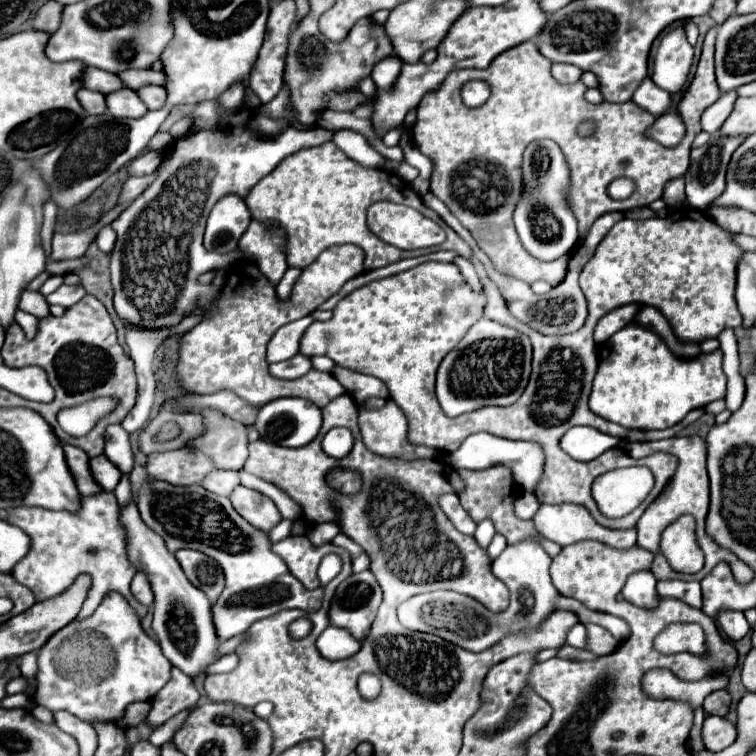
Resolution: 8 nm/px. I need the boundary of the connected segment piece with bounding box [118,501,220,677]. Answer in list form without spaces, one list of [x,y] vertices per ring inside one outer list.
[[[128,501],[124,507],[120,507],[118,517],[122,529],[126,531],[126,553],[128,561],[136,567],[136,571],[144,571],[148,575],[148,581],[154,591],[154,621],[152,629],[160,641],[164,657],[184,671],[186,675],[194,677],[202,673],[212,661],[218,659],[218,637],[212,623],[210,613],[210,599],[204,595],[204,591],[196,589],[184,575],[180,563],[176,561],[174,553],[164,547],[164,541],[160,535],[156,535],[138,513],[138,507],[134,501]]]

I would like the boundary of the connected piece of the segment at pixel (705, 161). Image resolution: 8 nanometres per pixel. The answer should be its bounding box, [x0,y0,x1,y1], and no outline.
[684,131,748,211]

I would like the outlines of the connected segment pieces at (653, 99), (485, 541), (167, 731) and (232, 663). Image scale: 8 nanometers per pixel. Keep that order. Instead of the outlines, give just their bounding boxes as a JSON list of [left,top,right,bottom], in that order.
[[632,77,674,117],[474,519,496,547],[150,709,188,747],[206,653,238,673]]

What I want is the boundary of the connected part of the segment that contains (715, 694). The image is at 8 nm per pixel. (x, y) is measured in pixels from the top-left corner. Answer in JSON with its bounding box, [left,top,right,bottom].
[702,689,730,715]

